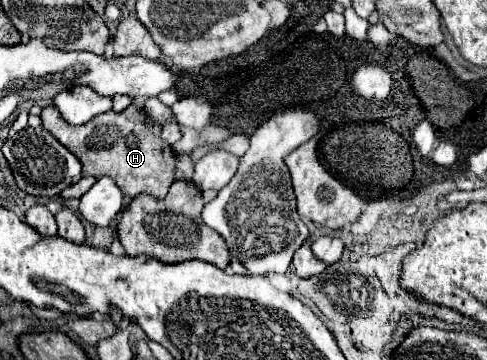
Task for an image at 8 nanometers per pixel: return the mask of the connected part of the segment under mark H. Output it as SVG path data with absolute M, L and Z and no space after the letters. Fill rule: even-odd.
M135 104L123 112L105 112L103 116L95 116L89 120L89 124L83 126L65 122L57 114L55 106L45 106L41 120L43 128L49 130L69 152L81 160L83 176L109 176L117 182L127 198L135 198L139 194L165 198L169 186L173 184L173 168L177 156L173 148L161 140L161 126Z

